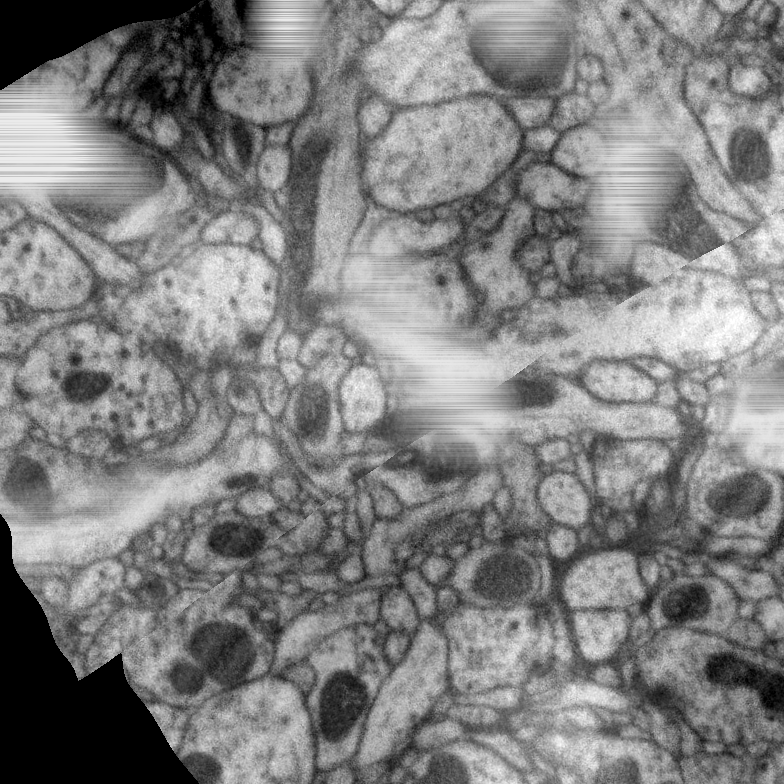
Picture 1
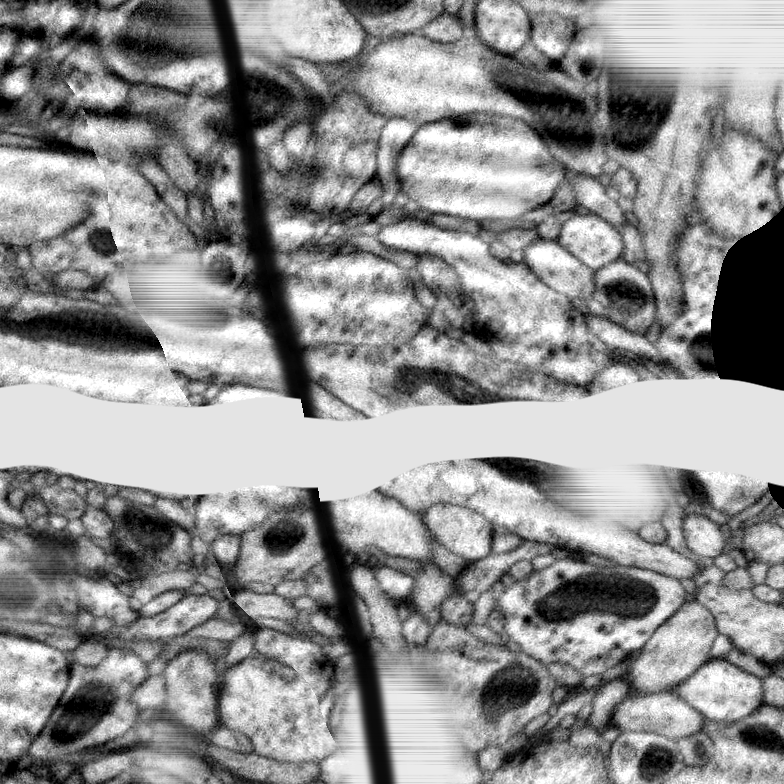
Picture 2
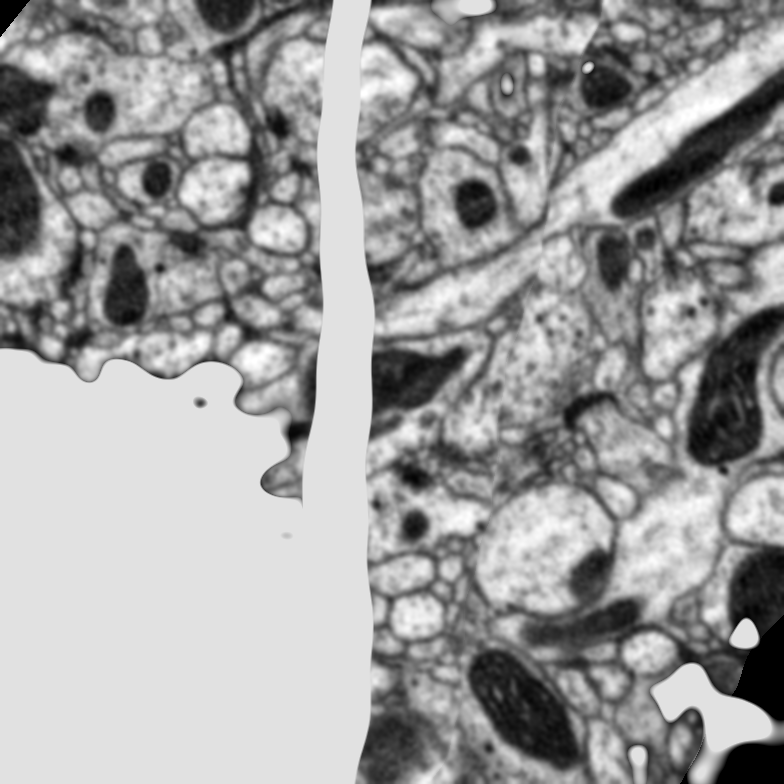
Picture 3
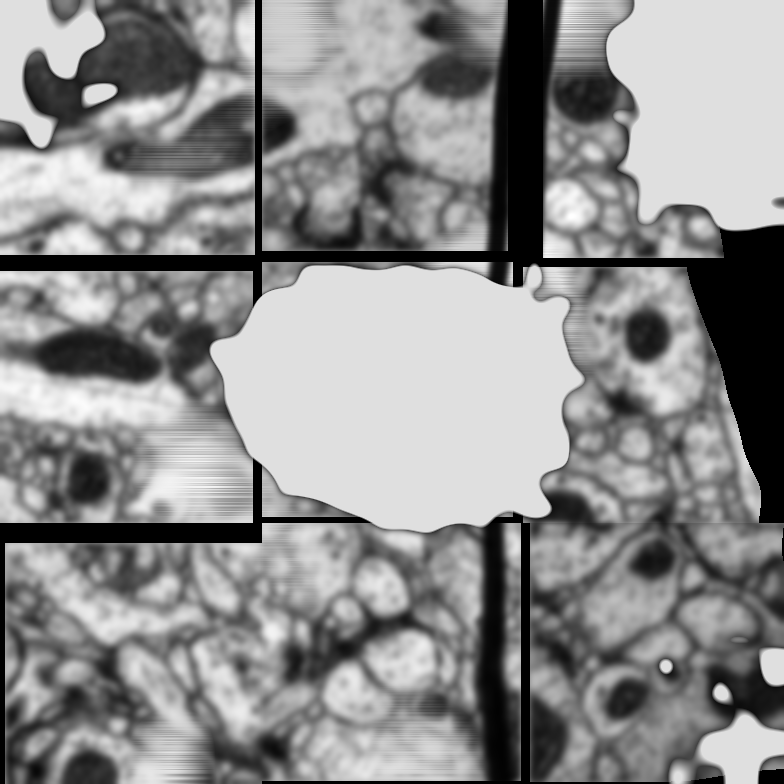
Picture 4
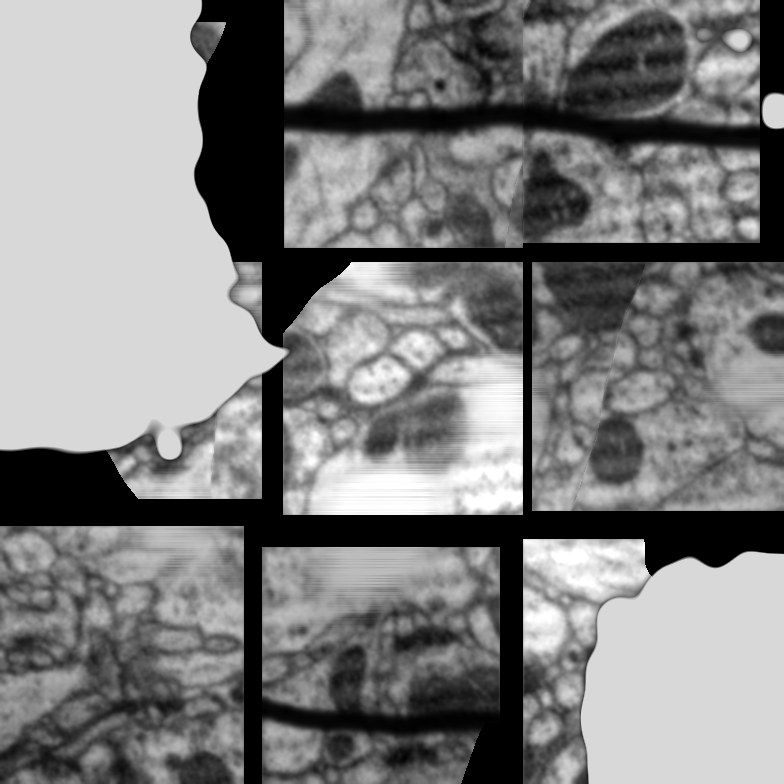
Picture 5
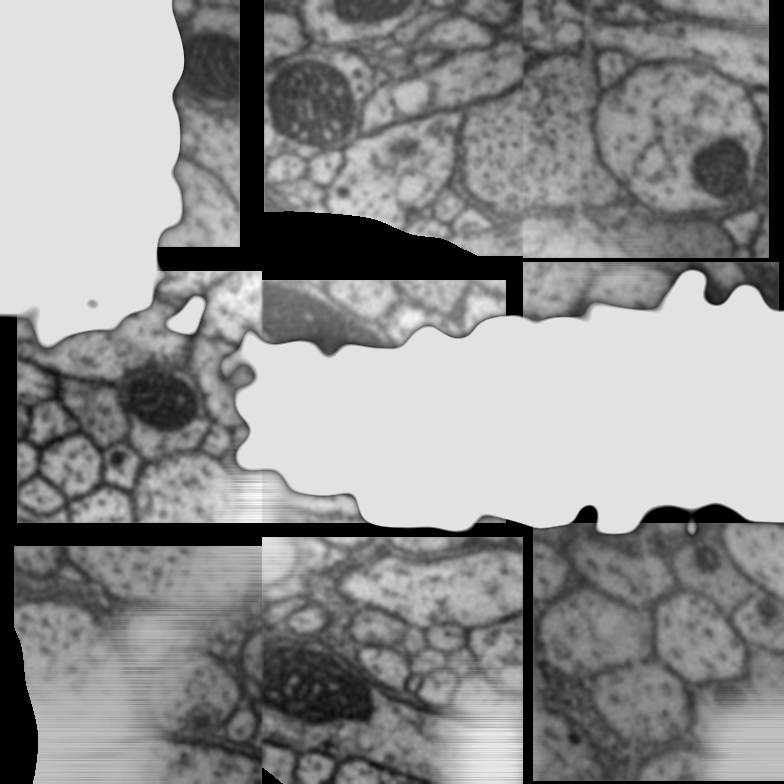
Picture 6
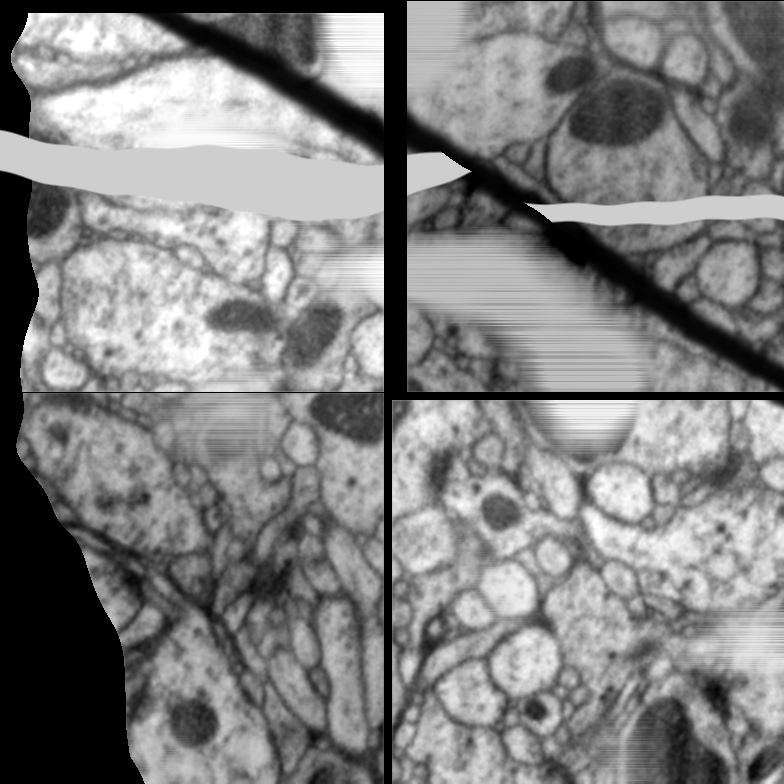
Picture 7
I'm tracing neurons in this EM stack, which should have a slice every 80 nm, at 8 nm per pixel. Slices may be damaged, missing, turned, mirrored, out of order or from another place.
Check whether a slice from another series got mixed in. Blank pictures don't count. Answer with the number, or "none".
6

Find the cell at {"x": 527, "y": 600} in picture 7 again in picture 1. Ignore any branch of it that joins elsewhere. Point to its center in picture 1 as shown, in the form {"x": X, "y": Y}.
{"x": 561, "y": 495}

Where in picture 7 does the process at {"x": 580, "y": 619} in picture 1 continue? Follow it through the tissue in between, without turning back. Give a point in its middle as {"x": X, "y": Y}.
{"x": 466, "y": 692}

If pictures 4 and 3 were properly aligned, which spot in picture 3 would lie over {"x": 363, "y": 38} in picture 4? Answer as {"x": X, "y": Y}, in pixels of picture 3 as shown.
{"x": 679, "y": 539}

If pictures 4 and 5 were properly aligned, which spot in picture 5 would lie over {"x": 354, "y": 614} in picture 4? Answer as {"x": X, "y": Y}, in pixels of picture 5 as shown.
{"x": 743, "y": 185}

